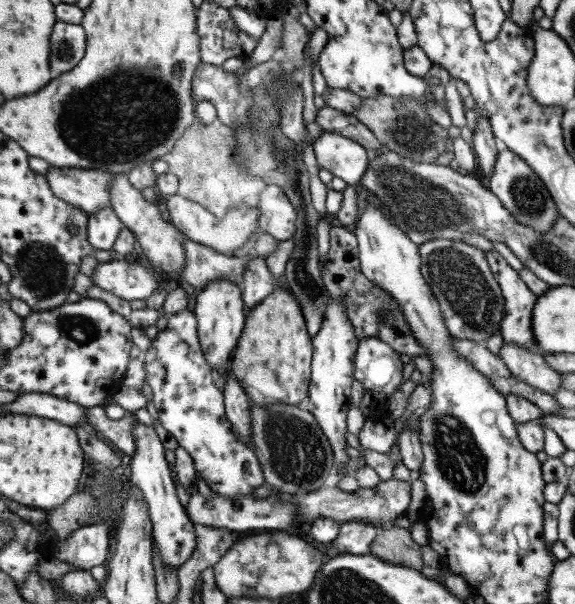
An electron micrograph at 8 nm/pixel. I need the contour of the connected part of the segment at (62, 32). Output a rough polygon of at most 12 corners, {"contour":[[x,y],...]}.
{"contour":[[58,21],[53,76],[76,68],[87,51],[81,24]]}

